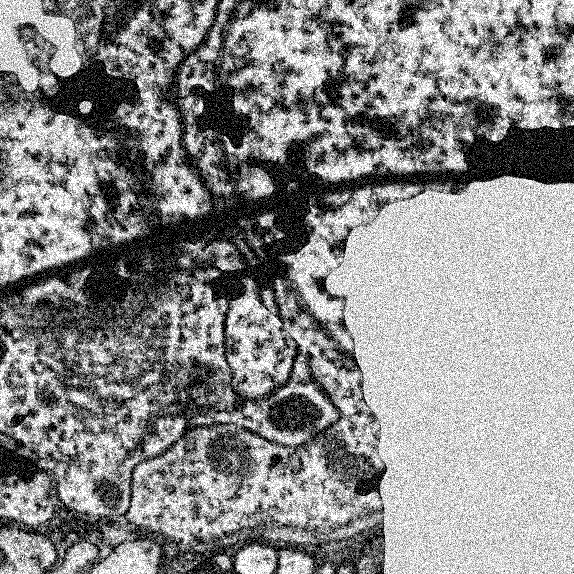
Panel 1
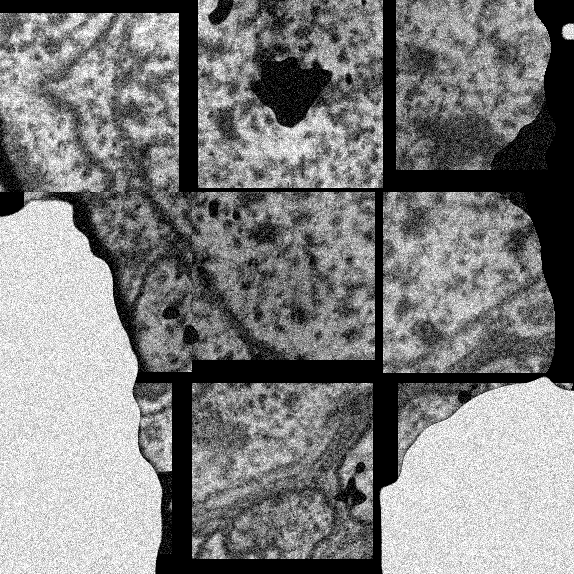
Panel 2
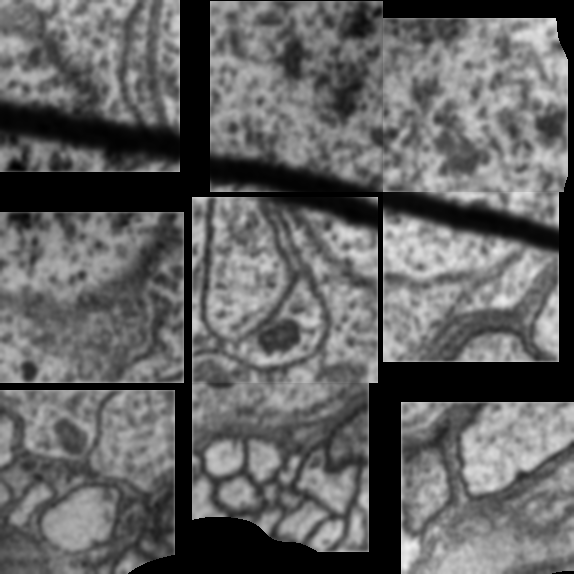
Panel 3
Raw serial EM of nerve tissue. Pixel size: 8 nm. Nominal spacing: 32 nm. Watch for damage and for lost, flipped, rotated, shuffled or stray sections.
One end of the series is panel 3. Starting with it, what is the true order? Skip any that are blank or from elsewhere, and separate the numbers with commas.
3, 1, 2

